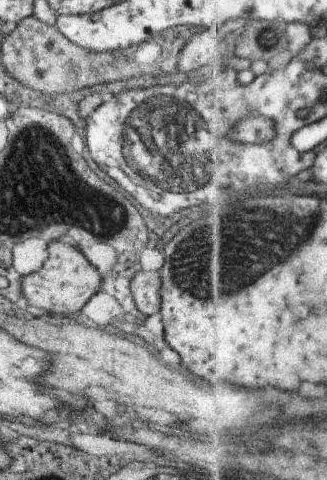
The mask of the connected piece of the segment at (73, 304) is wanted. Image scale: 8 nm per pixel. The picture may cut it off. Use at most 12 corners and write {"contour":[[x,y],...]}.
{"contour":[[54,241],[21,283],[29,305],[82,313],[102,276],[72,241]]}

